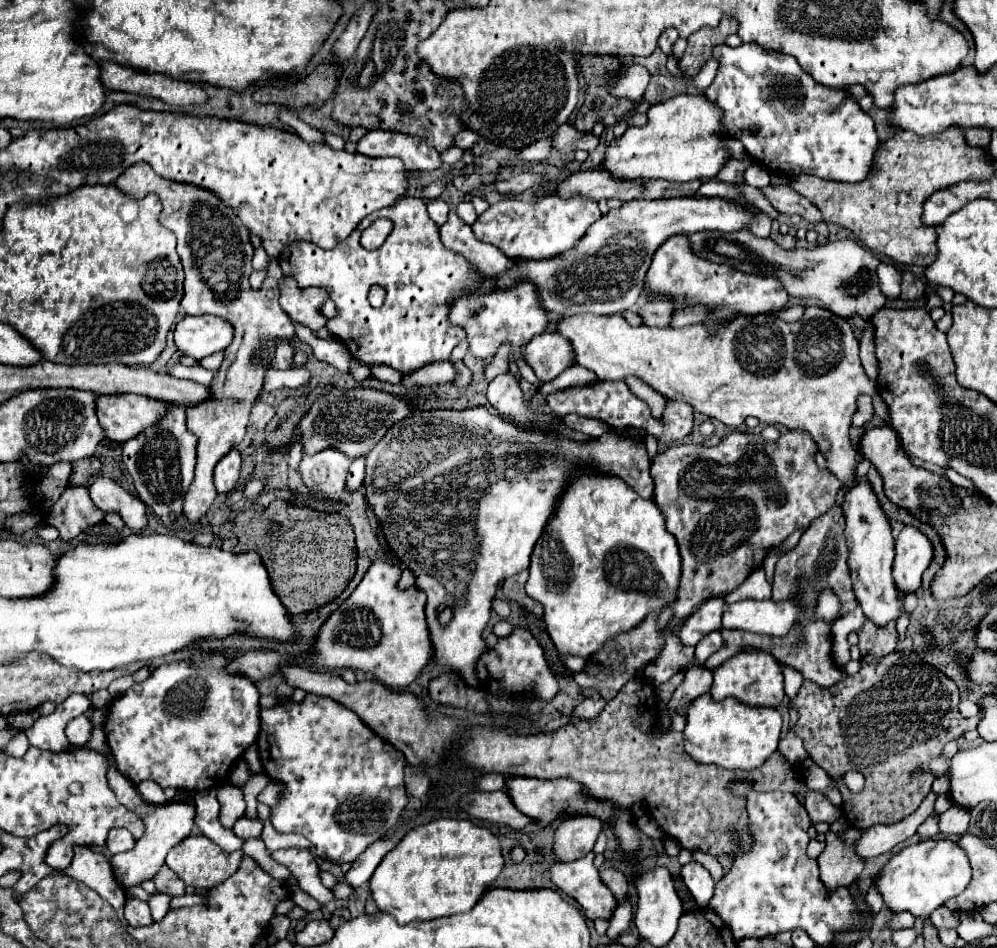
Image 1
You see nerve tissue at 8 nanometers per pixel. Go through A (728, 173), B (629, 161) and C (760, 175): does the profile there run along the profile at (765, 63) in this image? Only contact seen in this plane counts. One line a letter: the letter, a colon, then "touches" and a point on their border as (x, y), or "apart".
A: touches (752, 157)
B: touches (722, 113)
C: touches (763, 165)

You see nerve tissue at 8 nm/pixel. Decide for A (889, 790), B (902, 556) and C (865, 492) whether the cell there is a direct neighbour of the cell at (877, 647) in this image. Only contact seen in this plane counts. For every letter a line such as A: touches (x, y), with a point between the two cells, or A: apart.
A: touches (878, 659)
B: apart
C: touches (875, 624)

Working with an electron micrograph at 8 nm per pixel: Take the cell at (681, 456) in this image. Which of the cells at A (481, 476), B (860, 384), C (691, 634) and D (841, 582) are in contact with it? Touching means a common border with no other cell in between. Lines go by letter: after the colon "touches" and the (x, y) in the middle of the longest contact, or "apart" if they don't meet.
A: touches (652, 479)
B: touches (806, 434)
C: touches (697, 608)
D: touches (819, 516)

